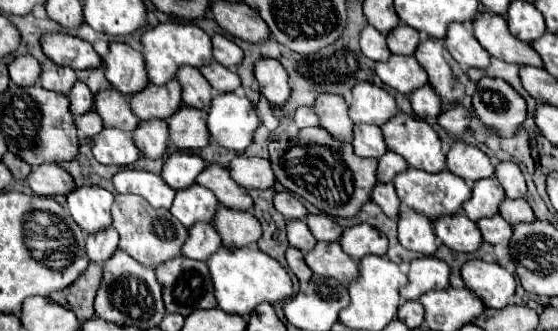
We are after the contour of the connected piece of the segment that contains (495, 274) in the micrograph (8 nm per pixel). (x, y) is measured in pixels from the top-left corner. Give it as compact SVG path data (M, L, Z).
M472 260L462 266L466 288L472 290L486 306L506 308L516 292L516 278L496 262Z

